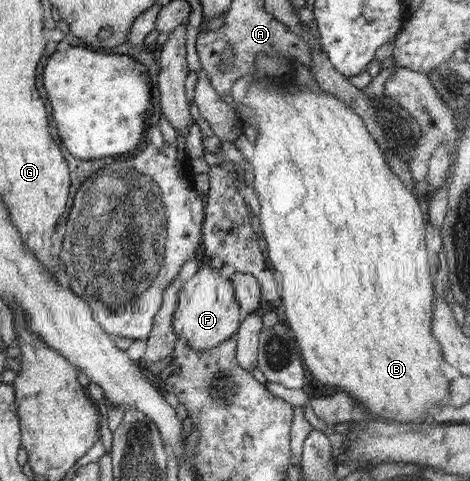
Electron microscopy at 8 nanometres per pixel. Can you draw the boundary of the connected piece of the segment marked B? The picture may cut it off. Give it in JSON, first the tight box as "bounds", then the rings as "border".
{"bounds":[243,83,449,423],"border":[[[275,83],[251,85],[243,104],[251,108],[259,123],[246,123],[245,127],[253,143],[253,184],[252,187],[260,198],[261,210],[256,219],[258,233],[267,241],[267,258],[271,267],[279,274],[282,286],[280,304],[285,308],[283,321],[293,331],[305,368],[311,376],[323,384],[335,386],[337,390],[348,392],[372,416],[380,416],[391,423],[433,422],[429,410],[449,396],[449,380],[439,370],[443,362],[442,346],[433,333],[434,302],[433,282],[431,282],[431,262],[427,256],[425,244],[425,214],[419,200],[413,196],[409,187],[391,172],[386,155],[380,144],[371,137],[363,119],[342,100],[332,94],[317,95],[296,83],[295,90],[285,93]]]}

